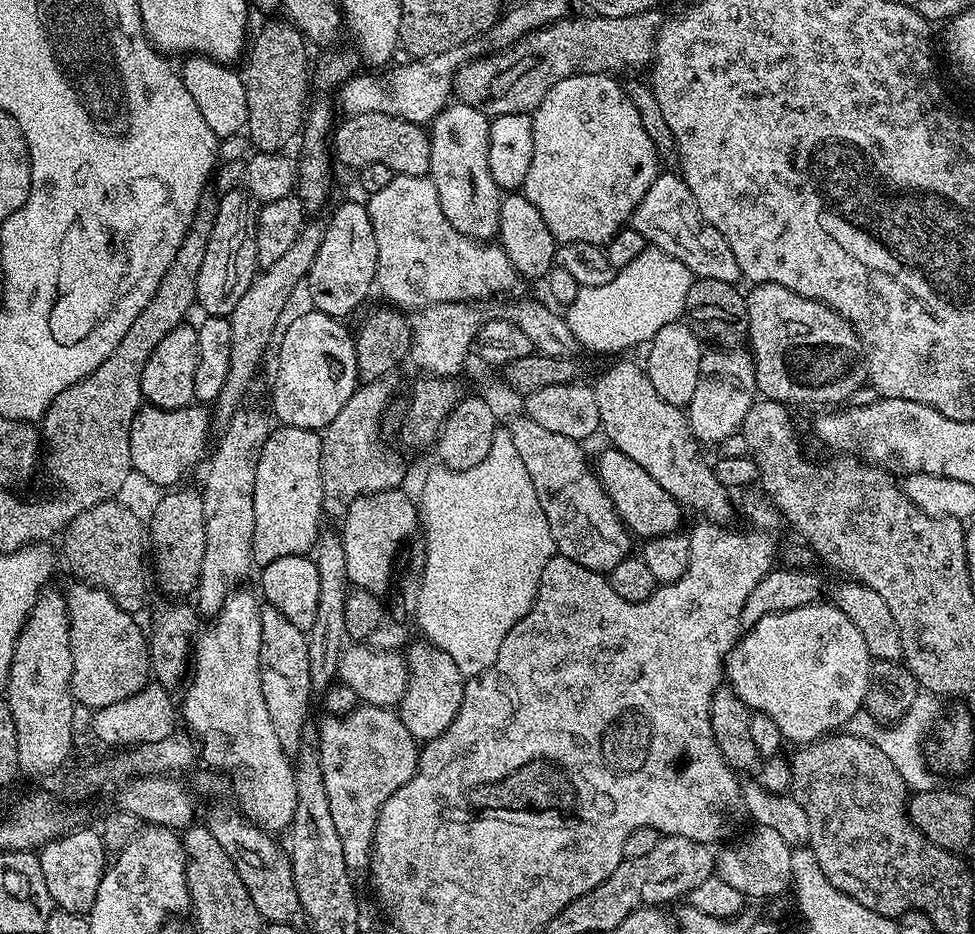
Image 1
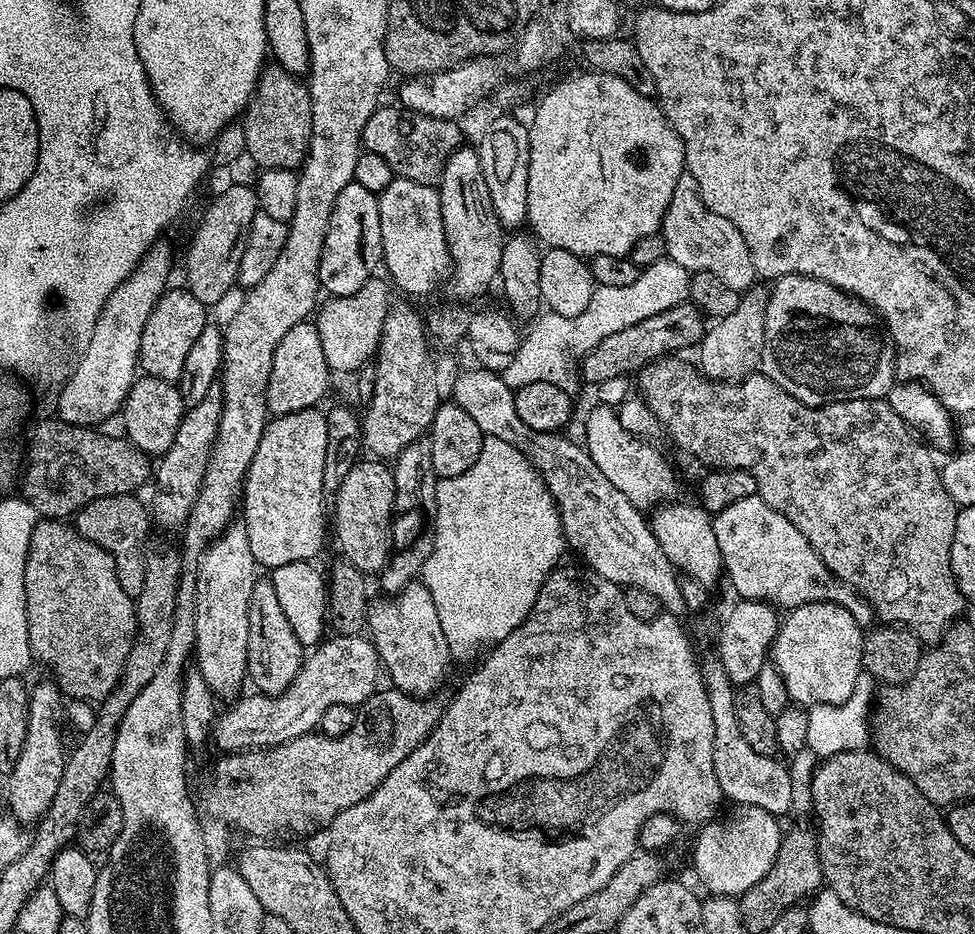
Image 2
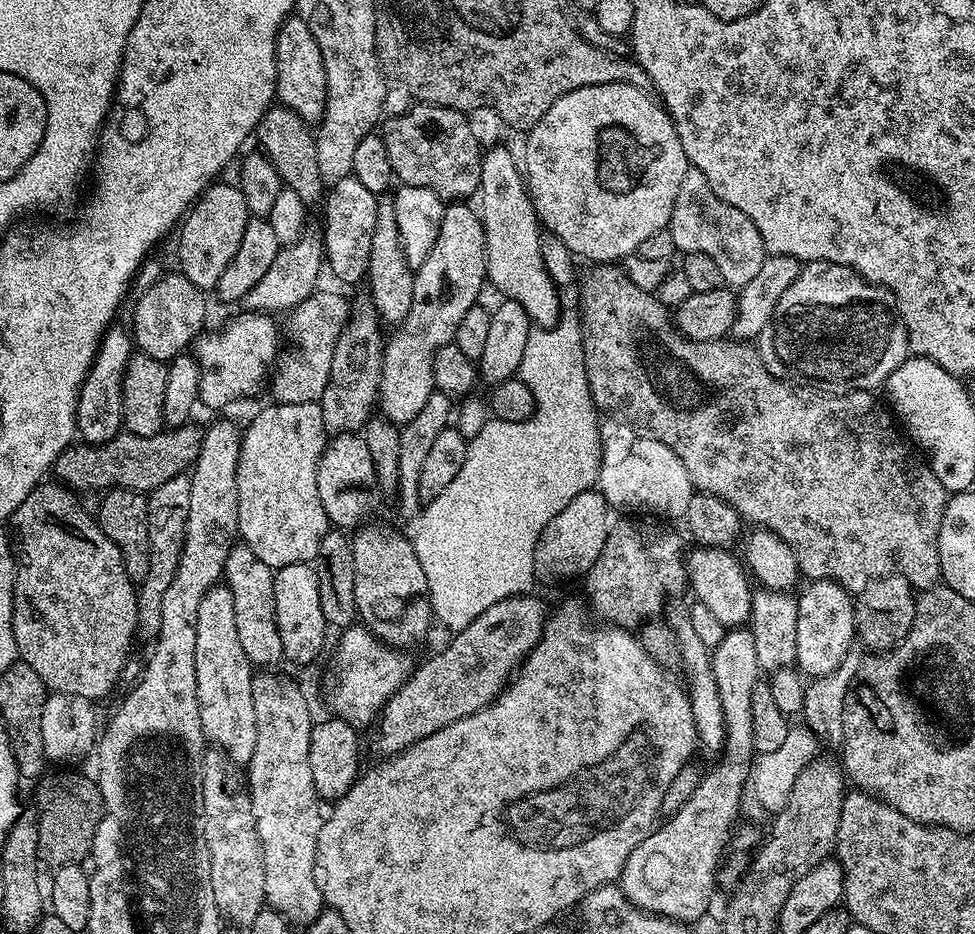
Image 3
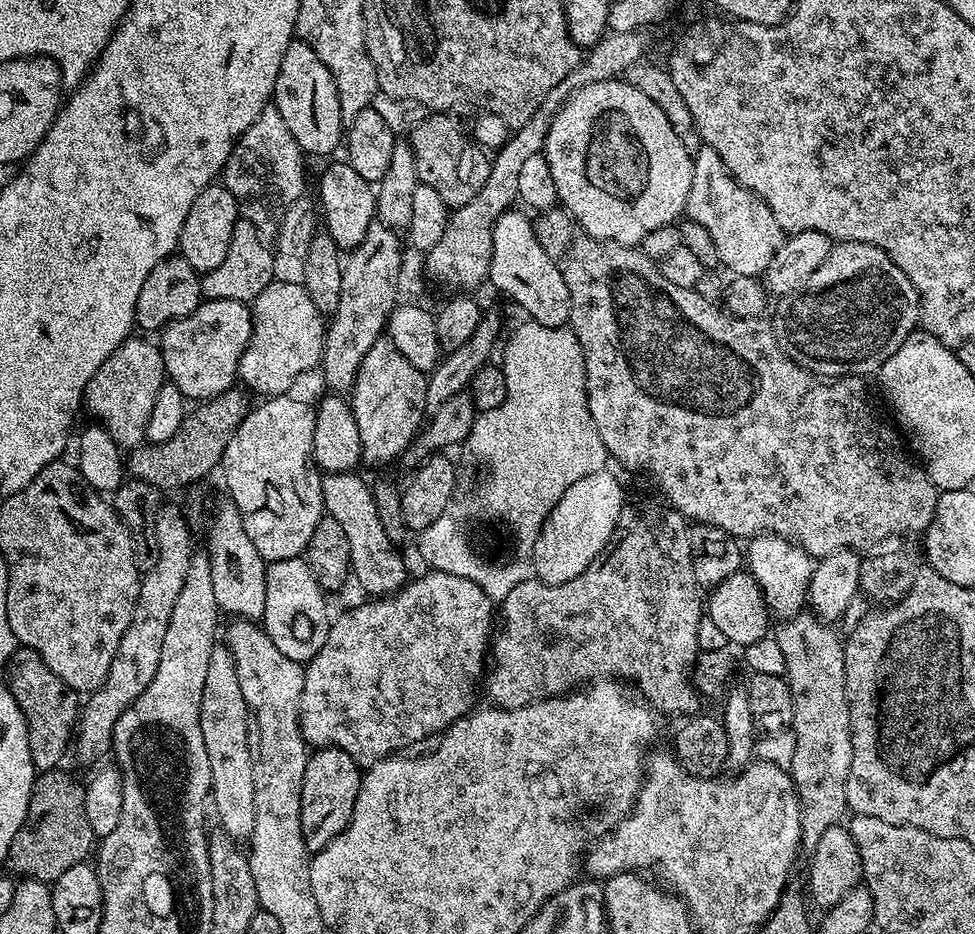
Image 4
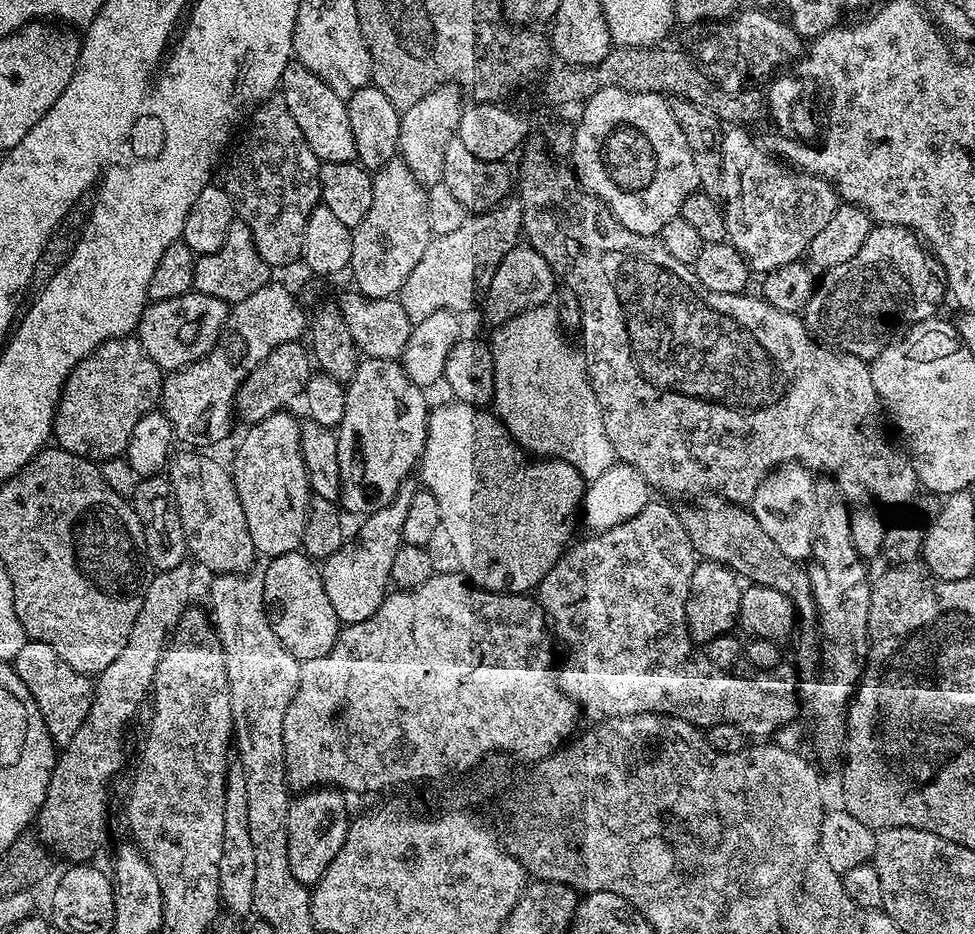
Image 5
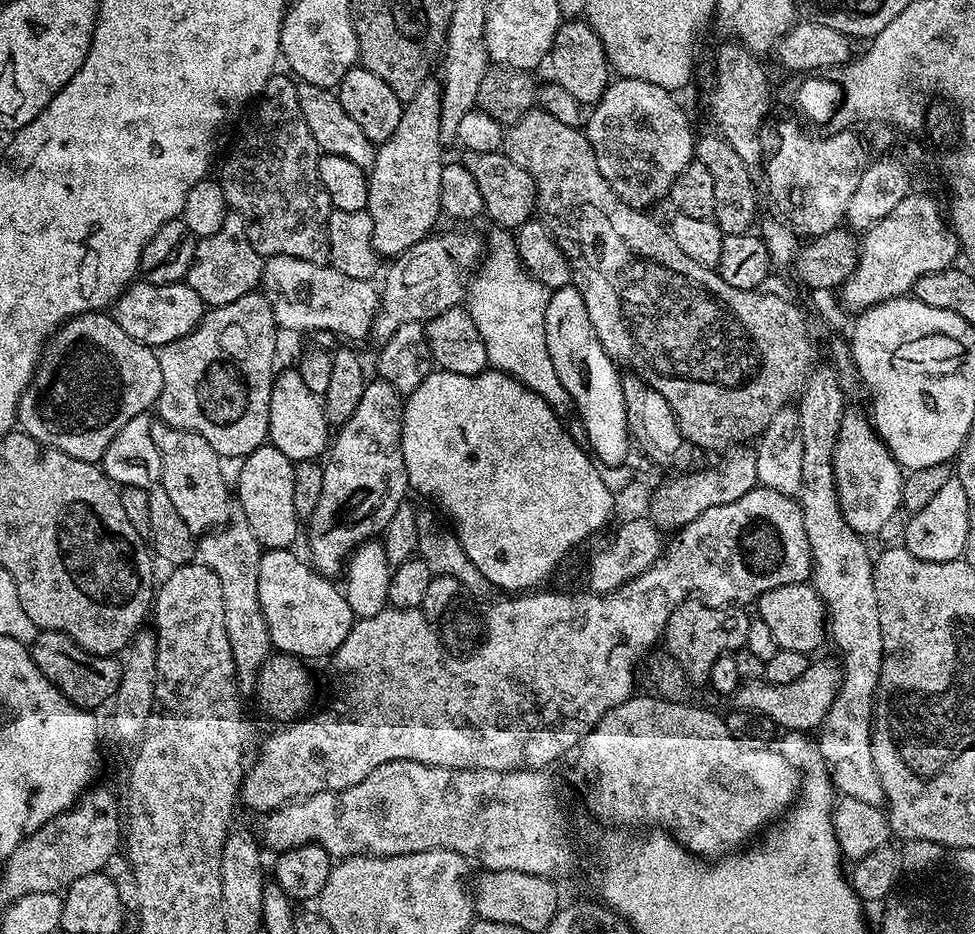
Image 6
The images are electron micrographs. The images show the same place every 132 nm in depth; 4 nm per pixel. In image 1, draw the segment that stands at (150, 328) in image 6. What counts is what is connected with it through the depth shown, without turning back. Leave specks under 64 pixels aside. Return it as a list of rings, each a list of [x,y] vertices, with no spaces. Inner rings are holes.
[[[307,310],[301,316],[296,316],[292,321],[289,319],[287,321],[286,327],[283,329],[282,335],[279,337],[278,346],[280,342],[280,357],[276,360],[276,381],[272,384],[272,408],[271,411],[274,413],[276,411],[276,416],[280,419],[279,423],[285,428],[311,428],[313,430],[322,430],[330,422],[334,422],[334,418],[338,415],[338,410],[342,410],[342,406],[346,406],[346,402],[350,402],[350,398],[356,392],[358,387],[358,377],[356,374],[356,341],[354,339],[353,333],[348,332],[347,323],[341,322],[337,317],[327,316],[321,312],[315,310]]]

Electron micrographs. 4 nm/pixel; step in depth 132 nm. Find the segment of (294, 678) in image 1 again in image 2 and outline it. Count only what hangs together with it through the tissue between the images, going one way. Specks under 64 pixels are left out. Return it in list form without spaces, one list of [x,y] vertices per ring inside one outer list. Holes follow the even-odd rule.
[[[257,579],[254,594],[250,594],[250,616],[248,618],[248,674],[247,679],[257,693],[277,696],[294,682],[298,670],[304,665],[306,650],[294,638],[290,621],[278,603],[271,579]]]

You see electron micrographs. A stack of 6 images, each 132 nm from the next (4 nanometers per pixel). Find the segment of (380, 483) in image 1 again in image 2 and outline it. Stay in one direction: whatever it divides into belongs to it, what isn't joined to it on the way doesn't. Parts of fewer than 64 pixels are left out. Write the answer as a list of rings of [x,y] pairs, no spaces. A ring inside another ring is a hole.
[[[399,304],[389,308],[384,319],[374,357],[374,394],[366,402],[368,409],[362,412],[363,447],[384,462],[391,461],[410,442],[421,439],[431,429],[434,414],[442,403],[425,323],[410,305]]]

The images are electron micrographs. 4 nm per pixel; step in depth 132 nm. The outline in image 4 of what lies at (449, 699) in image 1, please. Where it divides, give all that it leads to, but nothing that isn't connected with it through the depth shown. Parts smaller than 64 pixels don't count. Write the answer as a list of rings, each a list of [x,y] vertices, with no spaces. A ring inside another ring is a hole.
[[[355,471],[351,472],[330,472],[321,479],[322,498],[324,499],[324,510],[326,515],[334,518],[338,526],[342,526],[342,531],[346,533],[346,539],[350,541],[350,562],[352,563],[351,575],[356,576],[356,580],[369,593],[372,598],[383,598],[391,596],[399,588],[403,588],[409,579],[410,573],[404,565],[404,560],[400,557],[401,549],[392,545],[390,538],[386,538],[386,530],[382,530],[382,518],[378,518],[378,506],[374,506],[374,494],[367,483],[356,477]]]

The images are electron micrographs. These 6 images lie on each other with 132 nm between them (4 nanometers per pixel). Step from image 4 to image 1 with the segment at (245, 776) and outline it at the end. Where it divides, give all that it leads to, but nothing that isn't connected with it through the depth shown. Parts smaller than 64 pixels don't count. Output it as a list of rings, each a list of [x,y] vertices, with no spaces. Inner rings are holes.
[[[245,406],[239,408],[230,418],[230,422],[223,425],[220,441],[215,441],[207,461],[208,473],[204,476],[204,509],[206,510],[206,554],[202,558],[202,574],[196,583],[194,604],[201,617],[215,617],[220,607],[227,602],[229,596],[241,587],[240,584],[248,576],[248,571],[254,568],[252,558],[252,543],[254,542],[254,478],[258,474],[258,458],[262,458],[262,446],[266,442],[270,431],[268,425],[269,413],[260,408]]]

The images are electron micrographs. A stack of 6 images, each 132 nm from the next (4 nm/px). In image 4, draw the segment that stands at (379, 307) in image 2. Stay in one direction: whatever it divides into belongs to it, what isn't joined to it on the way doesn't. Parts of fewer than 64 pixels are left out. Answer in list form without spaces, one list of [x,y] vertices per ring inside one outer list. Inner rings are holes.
[[[273,279],[262,294],[258,294],[256,300],[251,301],[252,309],[252,337],[246,346],[246,350],[240,359],[240,371],[238,373],[241,381],[245,380],[256,392],[261,392],[261,397],[271,398],[283,396],[293,391],[296,379],[303,372],[308,372],[312,367],[321,363],[324,354],[324,333],[326,331],[325,317],[310,302],[310,294],[306,294],[303,283],[292,280]]]

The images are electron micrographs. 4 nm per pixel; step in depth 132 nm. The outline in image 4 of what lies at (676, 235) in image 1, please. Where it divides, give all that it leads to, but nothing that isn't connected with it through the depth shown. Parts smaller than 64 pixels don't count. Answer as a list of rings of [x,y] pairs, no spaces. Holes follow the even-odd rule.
[[[702,146],[692,157],[690,194],[684,211],[687,219],[706,228],[718,250],[721,265],[737,276],[759,277],[763,274],[774,252],[786,239],[786,233],[778,226],[768,203],[728,175],[722,158],[707,146]]]

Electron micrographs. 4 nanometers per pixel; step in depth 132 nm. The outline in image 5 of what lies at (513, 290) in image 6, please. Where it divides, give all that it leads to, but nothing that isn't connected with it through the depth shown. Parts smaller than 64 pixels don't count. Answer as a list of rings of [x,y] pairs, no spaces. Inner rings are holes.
[[[547,307],[530,308],[525,312],[519,312],[516,316],[511,316],[504,324],[499,325],[495,329],[496,332],[490,339],[490,347],[492,349],[492,357],[494,358],[494,394],[492,395],[491,407],[494,409],[495,415],[499,416],[504,424],[504,429],[512,435],[513,440],[524,449],[525,453],[531,454],[536,458],[551,458],[554,460],[565,460],[570,462],[585,481],[592,481],[598,475],[605,472],[608,467],[614,464],[616,459],[616,451],[614,446],[610,446],[610,438],[606,438],[606,426],[602,426],[602,410],[598,406],[598,398],[594,398],[594,390],[588,381],[588,373],[584,370],[584,361],[570,345],[564,341],[564,332],[560,329],[560,320],[552,312],[547,312]]]

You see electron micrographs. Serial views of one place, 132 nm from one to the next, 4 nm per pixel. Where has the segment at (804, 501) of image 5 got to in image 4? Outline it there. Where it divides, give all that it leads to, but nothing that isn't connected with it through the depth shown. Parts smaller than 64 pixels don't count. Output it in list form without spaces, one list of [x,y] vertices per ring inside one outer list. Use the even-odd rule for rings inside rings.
[[[761,532],[760,535],[751,537],[746,544],[746,568],[751,572],[752,577],[758,582],[758,586],[764,595],[764,601],[769,613],[773,617],[777,616],[777,621],[783,622],[792,616],[797,616],[803,611],[808,599],[808,589],[812,587],[812,569],[814,567],[813,557],[808,555],[806,550],[802,550],[785,536],[777,536],[775,532]]]

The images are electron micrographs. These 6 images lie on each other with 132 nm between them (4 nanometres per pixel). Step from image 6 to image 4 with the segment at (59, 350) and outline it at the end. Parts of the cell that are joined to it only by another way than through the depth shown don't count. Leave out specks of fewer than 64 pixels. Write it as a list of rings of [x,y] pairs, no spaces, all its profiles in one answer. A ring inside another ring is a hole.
[[[129,338],[120,343],[118,350],[90,378],[82,404],[121,450],[133,450],[145,443],[146,422],[150,420],[154,398],[158,398],[158,390],[162,390],[165,382],[164,359],[159,347],[153,341],[151,344],[148,340]]]

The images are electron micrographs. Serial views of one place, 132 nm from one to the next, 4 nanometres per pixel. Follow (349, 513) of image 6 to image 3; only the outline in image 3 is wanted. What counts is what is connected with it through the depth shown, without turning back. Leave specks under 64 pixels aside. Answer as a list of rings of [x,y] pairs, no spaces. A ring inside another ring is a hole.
[[[452,202],[445,207],[442,226],[438,230],[438,242],[430,249],[430,254],[422,266],[414,270],[414,302],[410,302],[410,314],[395,329],[393,336],[387,337],[384,345],[384,357],[380,367],[380,394],[378,412],[391,424],[403,426],[422,410],[426,398],[434,391],[434,370],[432,358],[437,348],[453,343],[458,330],[458,322],[466,310],[477,307],[480,291],[486,288],[488,279],[488,259],[486,258],[486,234],[484,223],[480,221],[479,211],[471,208],[468,202]]]

